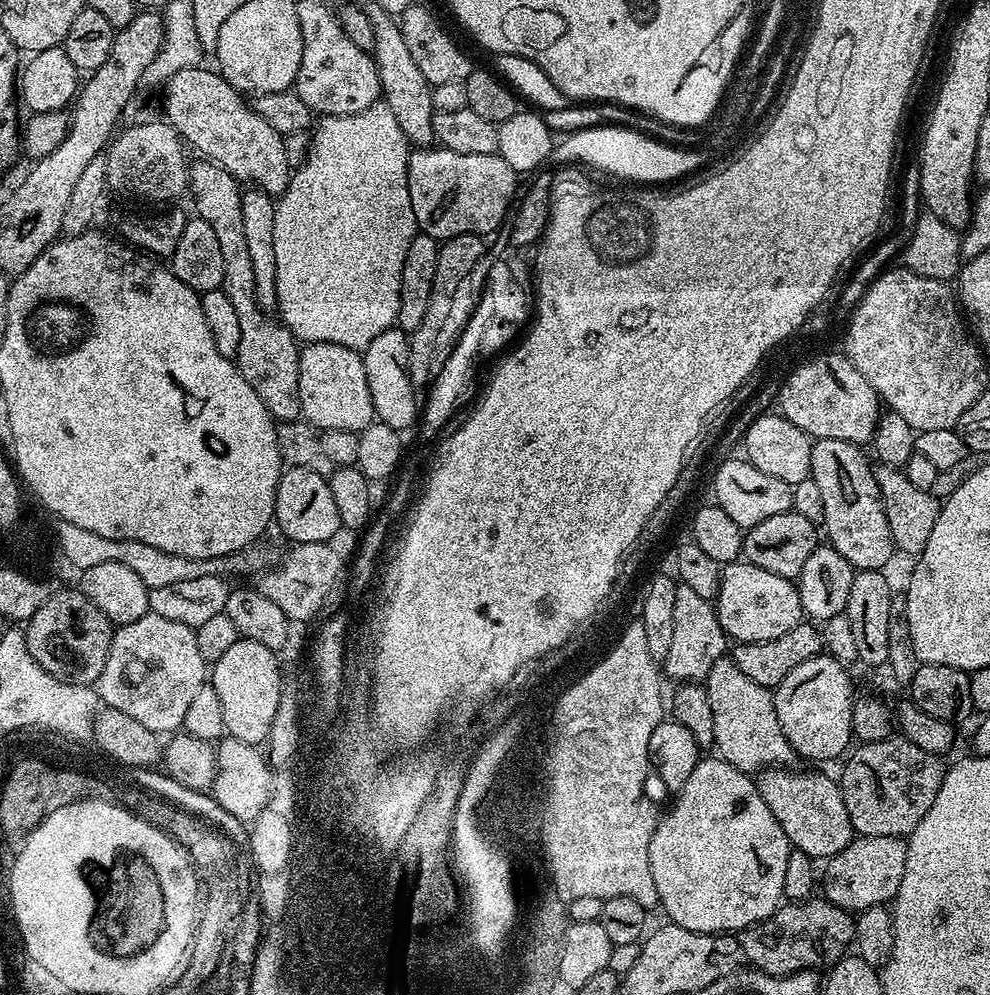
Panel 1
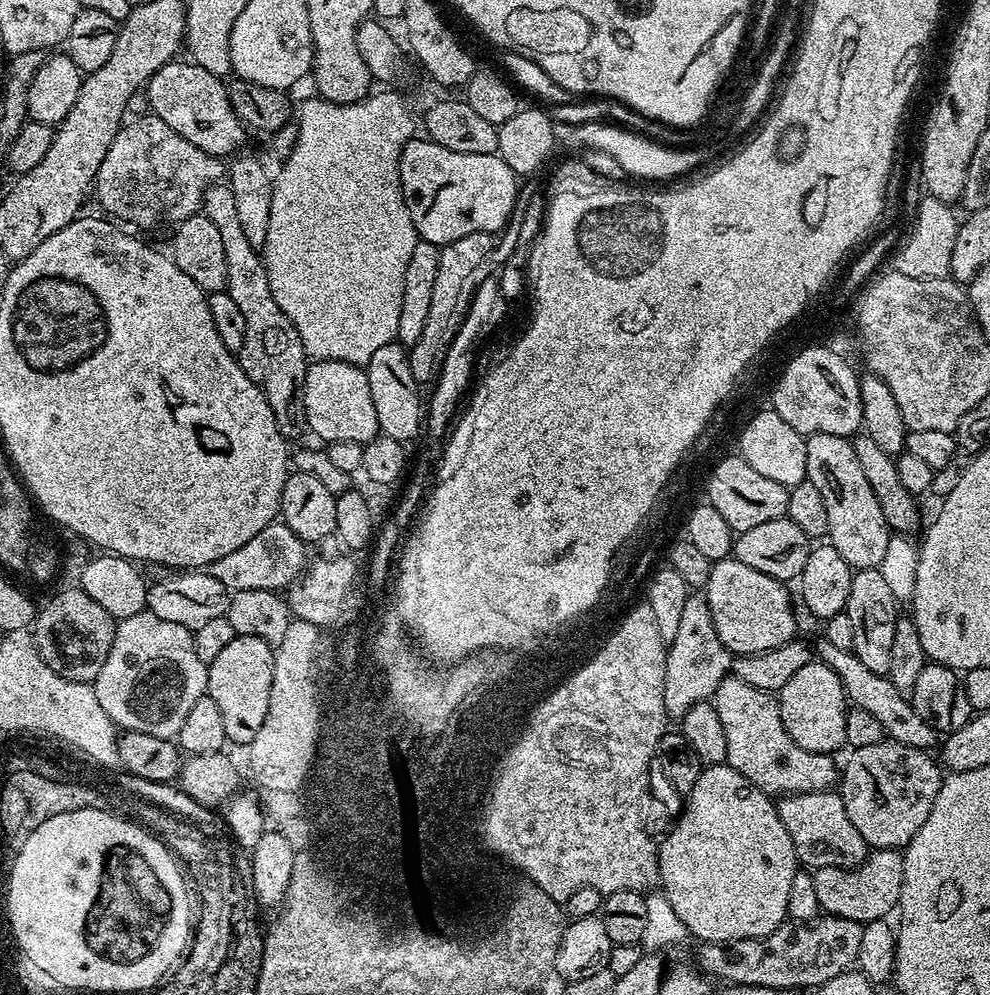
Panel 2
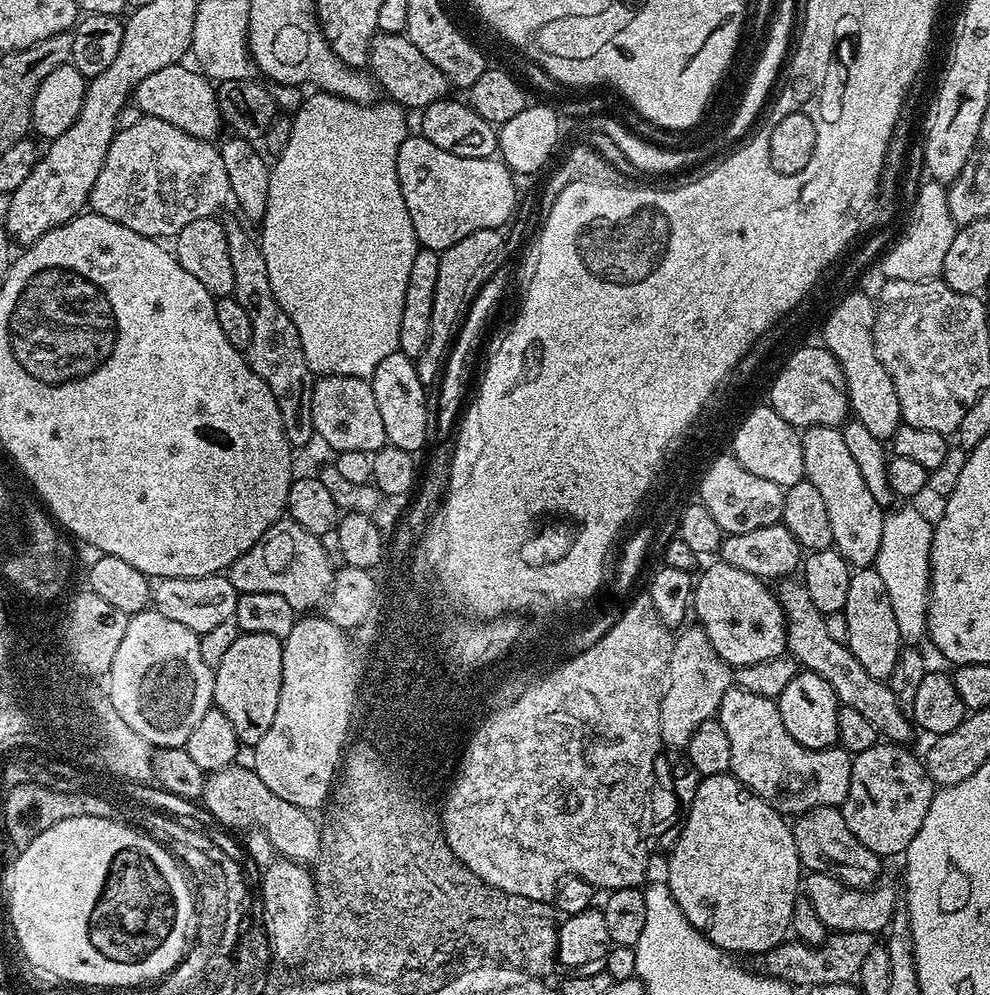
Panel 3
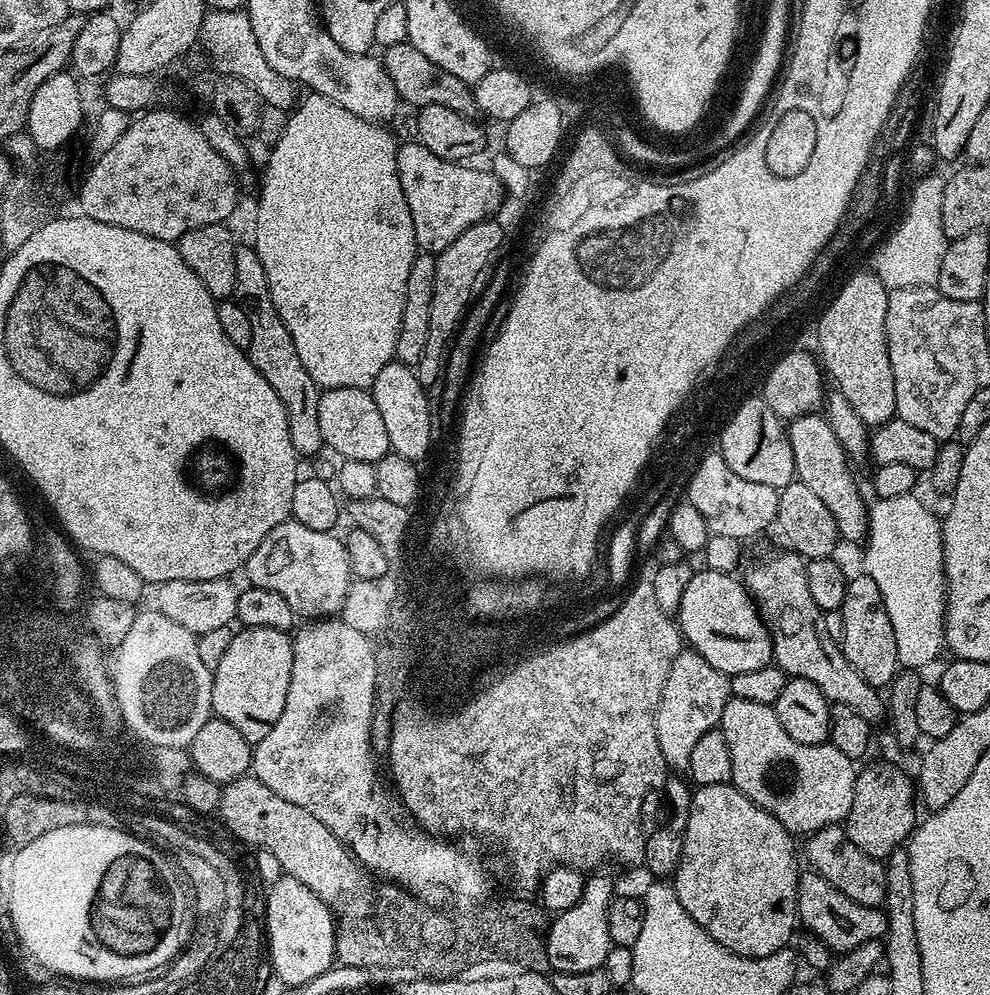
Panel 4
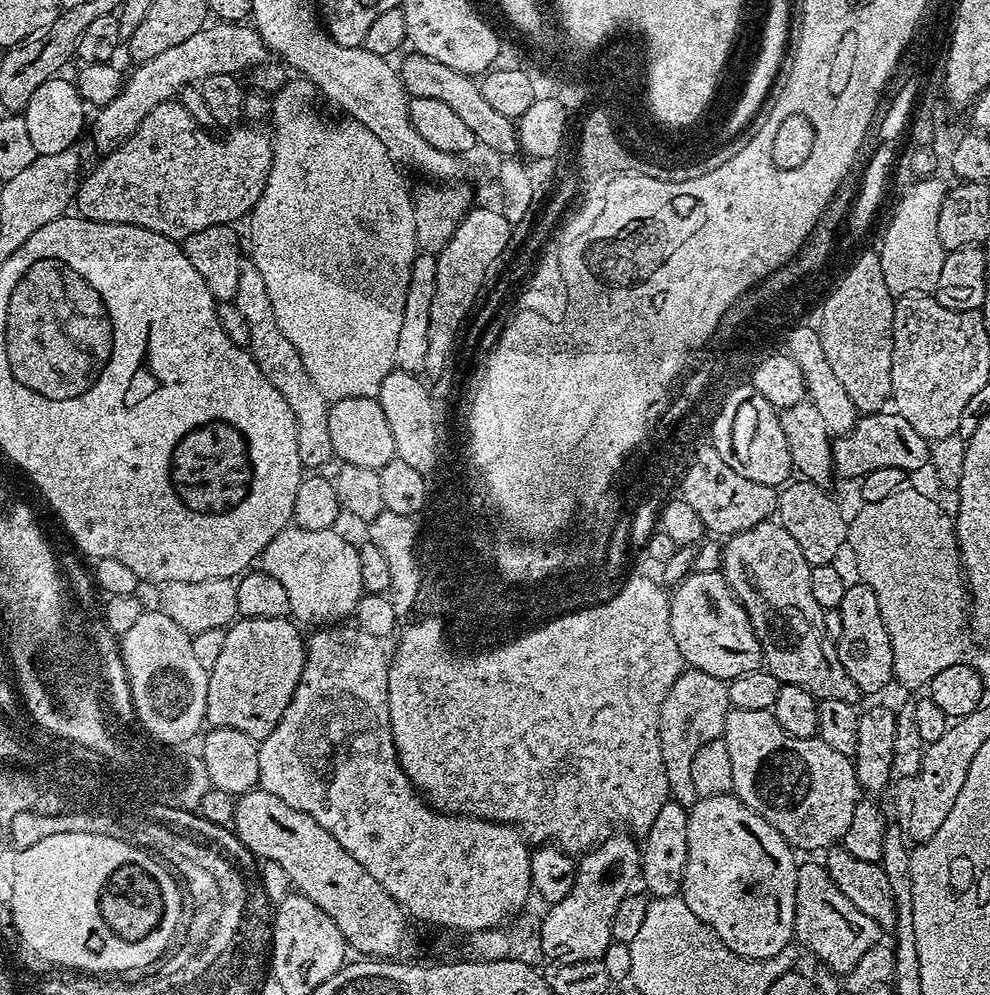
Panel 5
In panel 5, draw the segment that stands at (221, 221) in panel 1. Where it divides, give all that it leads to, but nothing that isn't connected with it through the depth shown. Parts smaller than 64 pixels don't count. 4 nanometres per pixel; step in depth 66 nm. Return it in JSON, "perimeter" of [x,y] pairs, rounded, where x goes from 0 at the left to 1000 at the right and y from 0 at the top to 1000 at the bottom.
{"perimeter":[[[254,263],[244,267],[244,275],[240,275],[240,295],[236,303],[244,320],[248,320],[248,328],[253,328],[254,353],[257,364],[273,388],[289,400],[293,413],[297,415],[297,424],[301,432],[301,460],[308,472],[323,472],[326,466],[336,465],[337,459],[333,448],[333,432],[331,431],[331,412],[333,403],[317,388],[313,376],[309,376],[309,368],[305,368],[305,360],[301,360],[301,352],[291,343],[289,336],[281,332],[281,324],[277,320],[277,312],[273,309],[273,295],[269,295],[269,286],[265,275]]]}

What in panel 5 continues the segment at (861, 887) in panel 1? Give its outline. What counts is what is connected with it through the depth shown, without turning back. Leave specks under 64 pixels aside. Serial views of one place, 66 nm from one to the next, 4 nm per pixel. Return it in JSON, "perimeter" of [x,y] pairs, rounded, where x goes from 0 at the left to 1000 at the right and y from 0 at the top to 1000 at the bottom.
{"perimeter":[[[809,867],[804,873],[802,945],[815,960],[817,957],[825,966],[836,971],[840,977],[852,979],[863,975],[863,971],[867,971],[867,967],[871,963],[871,959],[875,959],[875,955],[890,948],[891,934],[887,931],[887,927],[883,927],[883,923],[875,923],[875,919],[871,919],[871,915],[867,915],[867,911],[863,911],[863,907],[859,907],[859,903],[855,903],[855,898],[851,898],[851,894],[846,894],[846,890],[842,890],[842,882],[838,882],[835,871],[831,867]]]}

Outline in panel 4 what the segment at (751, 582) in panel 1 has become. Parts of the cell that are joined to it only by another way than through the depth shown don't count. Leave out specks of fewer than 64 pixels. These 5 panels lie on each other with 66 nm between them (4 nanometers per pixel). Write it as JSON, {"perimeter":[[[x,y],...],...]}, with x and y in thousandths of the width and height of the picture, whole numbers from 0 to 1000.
{"perimeter":[[[716,570],[710,574],[700,574],[687,606],[685,630],[694,650],[709,657],[721,673],[729,673],[737,681],[781,666],[780,637],[751,582]]]}

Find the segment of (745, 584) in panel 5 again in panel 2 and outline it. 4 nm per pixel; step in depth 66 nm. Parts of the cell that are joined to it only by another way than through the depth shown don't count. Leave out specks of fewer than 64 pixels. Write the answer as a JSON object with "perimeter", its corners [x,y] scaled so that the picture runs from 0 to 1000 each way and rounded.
{"perimeter":[[[829,642],[827,646],[828,648],[823,648],[822,651],[827,666],[837,667],[842,677],[846,677],[854,701],[864,711],[875,714],[875,718],[883,718],[883,722],[887,722],[896,743],[906,744],[915,750],[941,754],[947,743],[945,733],[938,730],[935,722],[927,719],[927,714],[923,714],[920,703],[906,695],[896,679],[888,679],[883,677],[883,673],[875,673],[875,669],[871,669],[871,665],[862,654],[846,653],[846,649],[838,649],[838,645],[833,642]]]}

